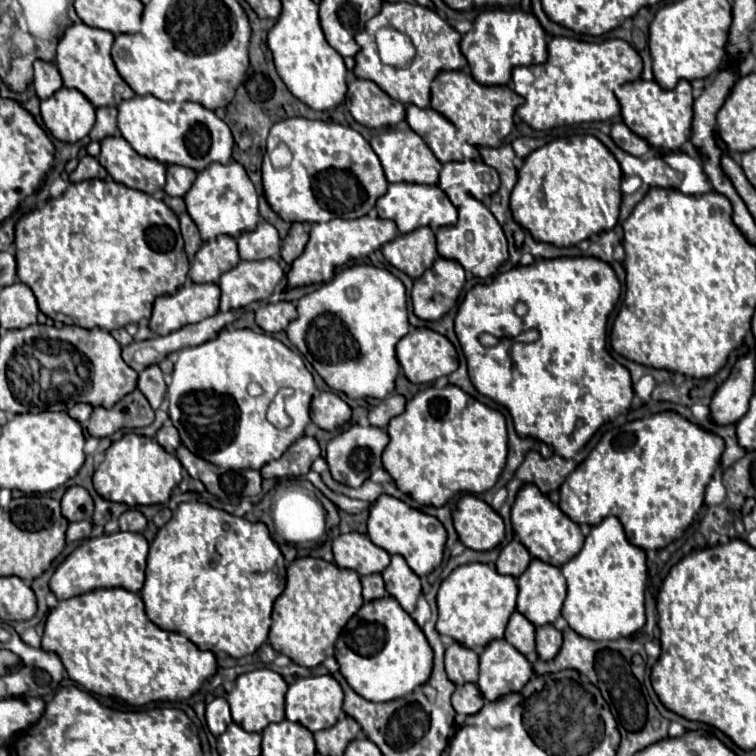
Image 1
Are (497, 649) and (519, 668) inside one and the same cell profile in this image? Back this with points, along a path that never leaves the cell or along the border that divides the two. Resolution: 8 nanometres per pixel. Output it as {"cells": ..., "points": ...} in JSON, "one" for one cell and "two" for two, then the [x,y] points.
{"cells":"one","points":[[501,644]]}

